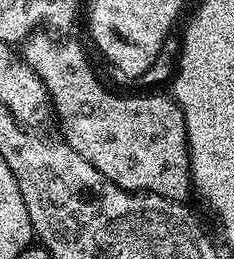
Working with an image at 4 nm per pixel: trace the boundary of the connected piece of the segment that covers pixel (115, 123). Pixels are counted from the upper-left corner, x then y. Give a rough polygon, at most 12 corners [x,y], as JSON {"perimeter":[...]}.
{"perimeter":[[73,40],[24,41],[64,143],[128,192],[188,201],[172,95],[116,96]]}

